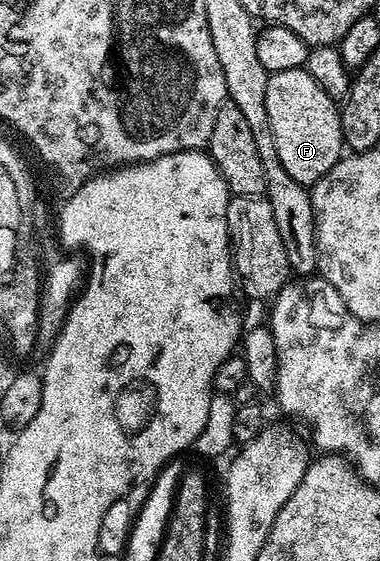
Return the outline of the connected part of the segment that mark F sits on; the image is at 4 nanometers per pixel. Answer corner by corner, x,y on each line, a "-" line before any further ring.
304,67
283,69
270,75
267,118
271,118
271,134
275,134
279,162
283,162
283,170
287,170
295,182
312,186
325,177
331,166
341,161
343,141
338,101
332,100

